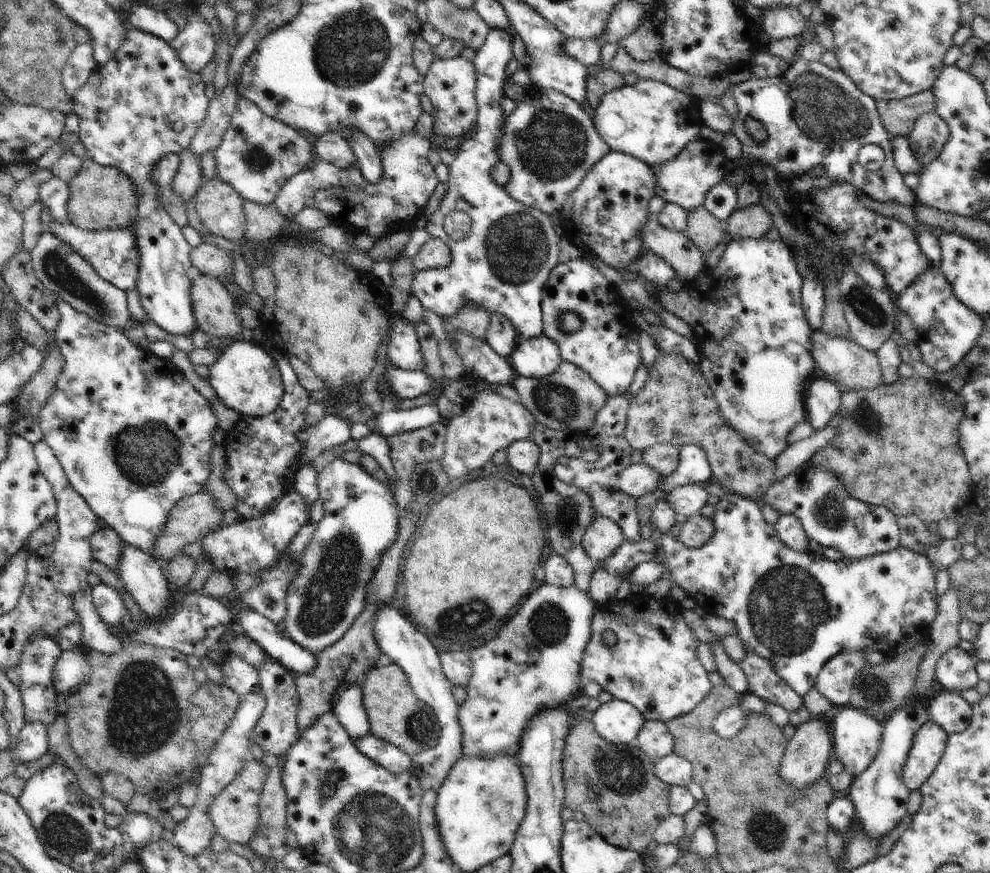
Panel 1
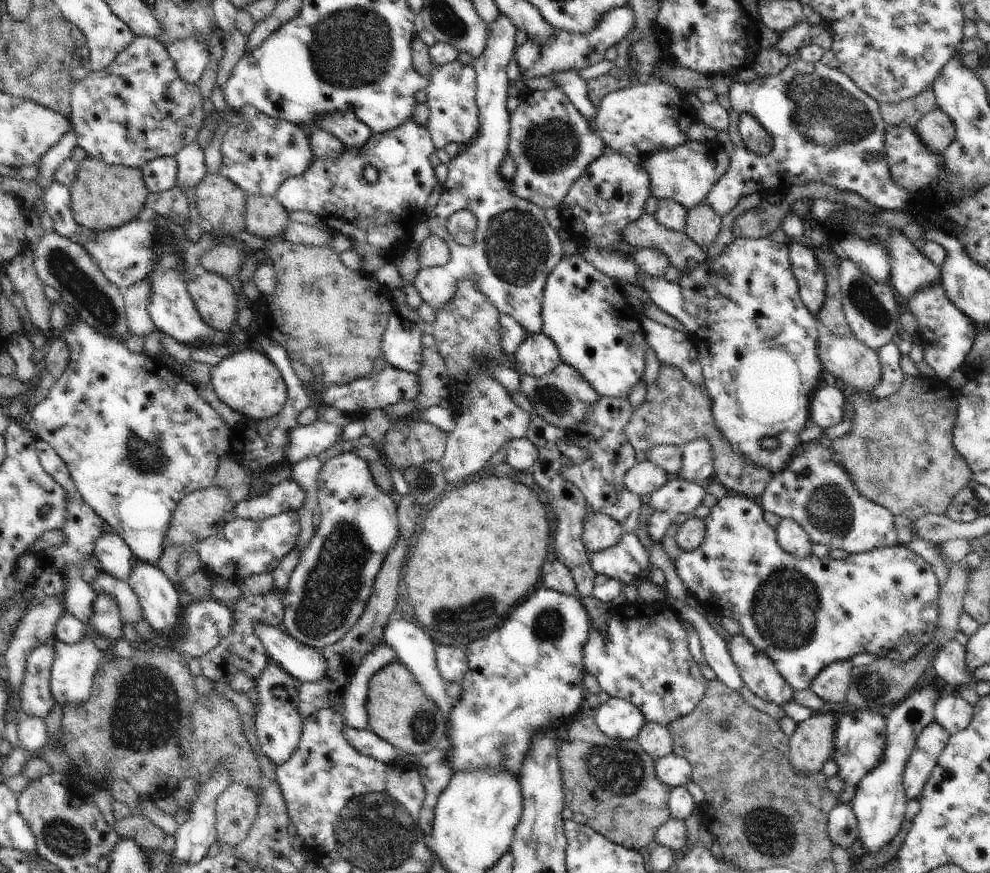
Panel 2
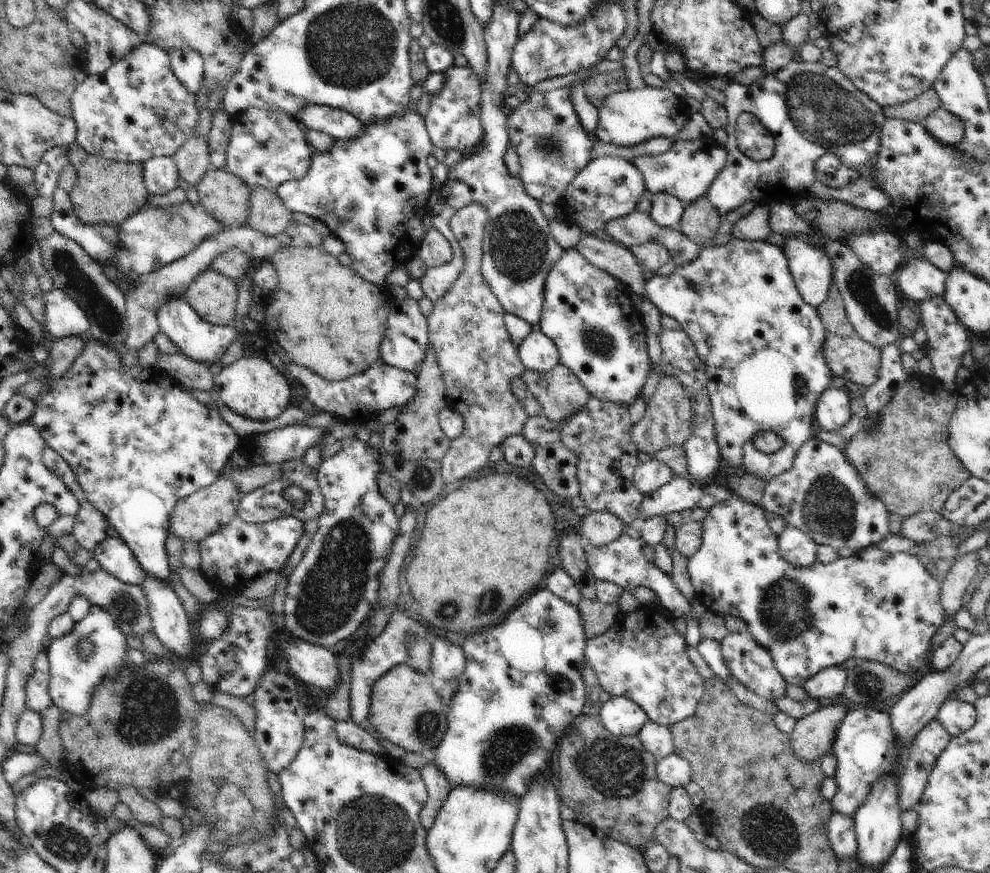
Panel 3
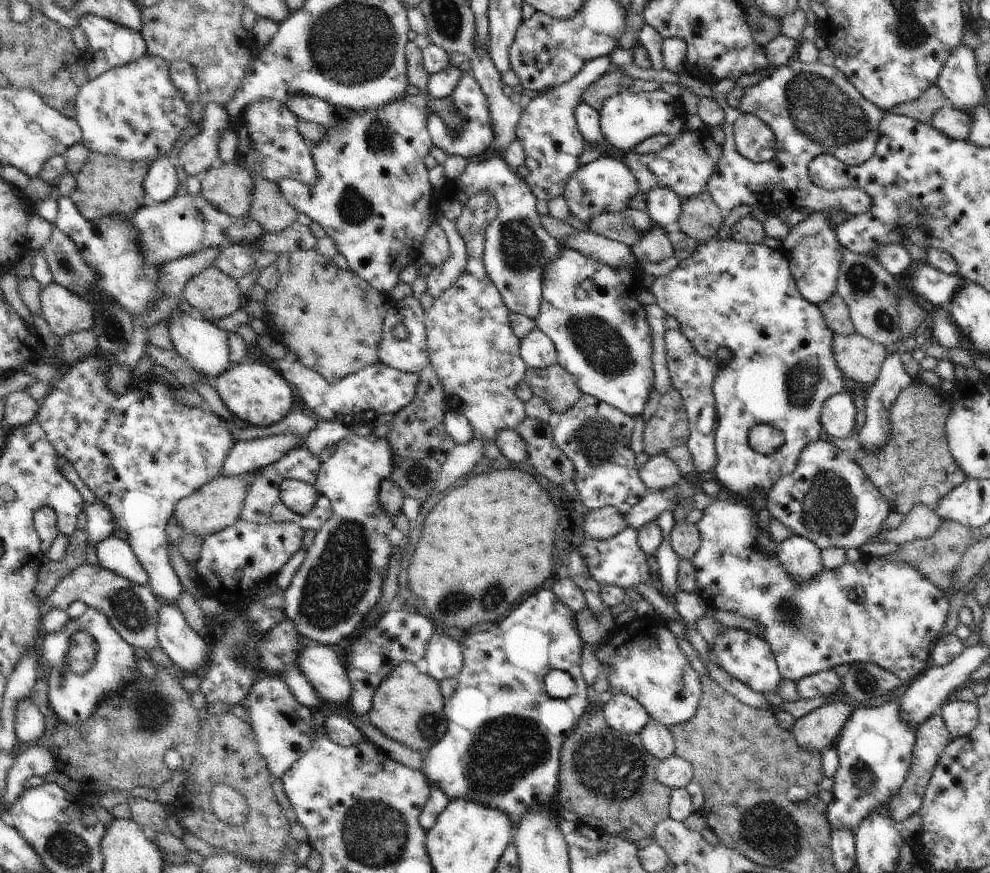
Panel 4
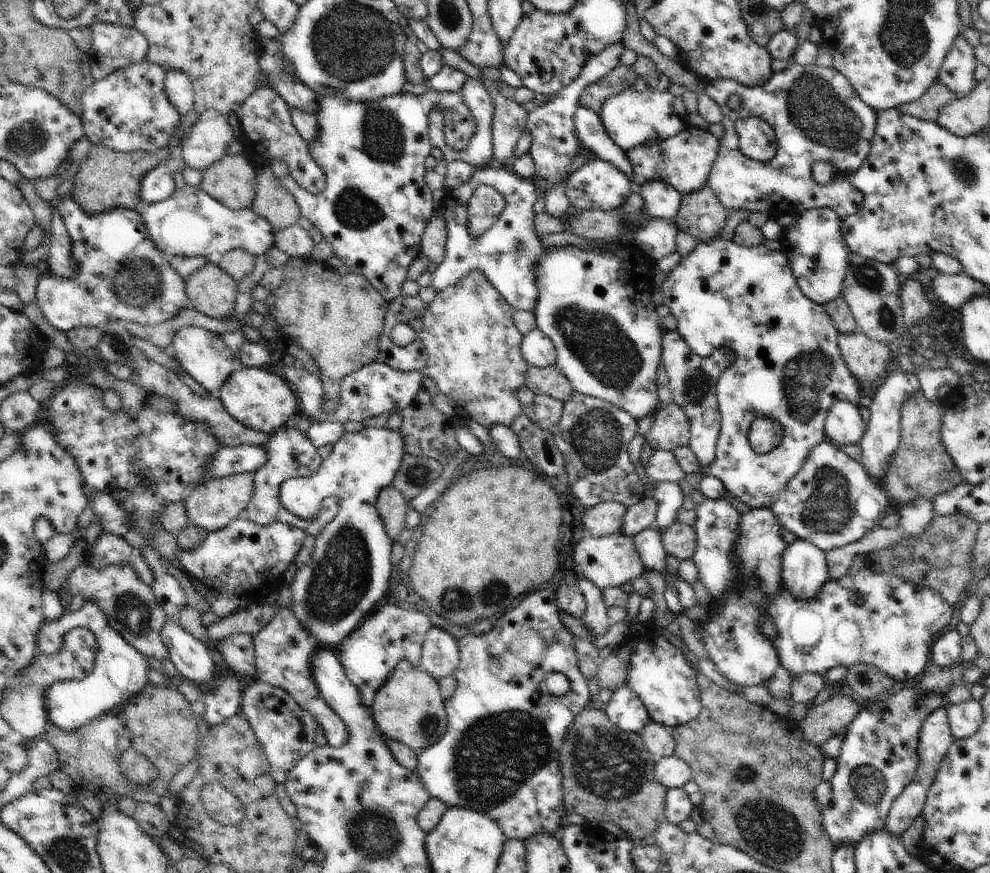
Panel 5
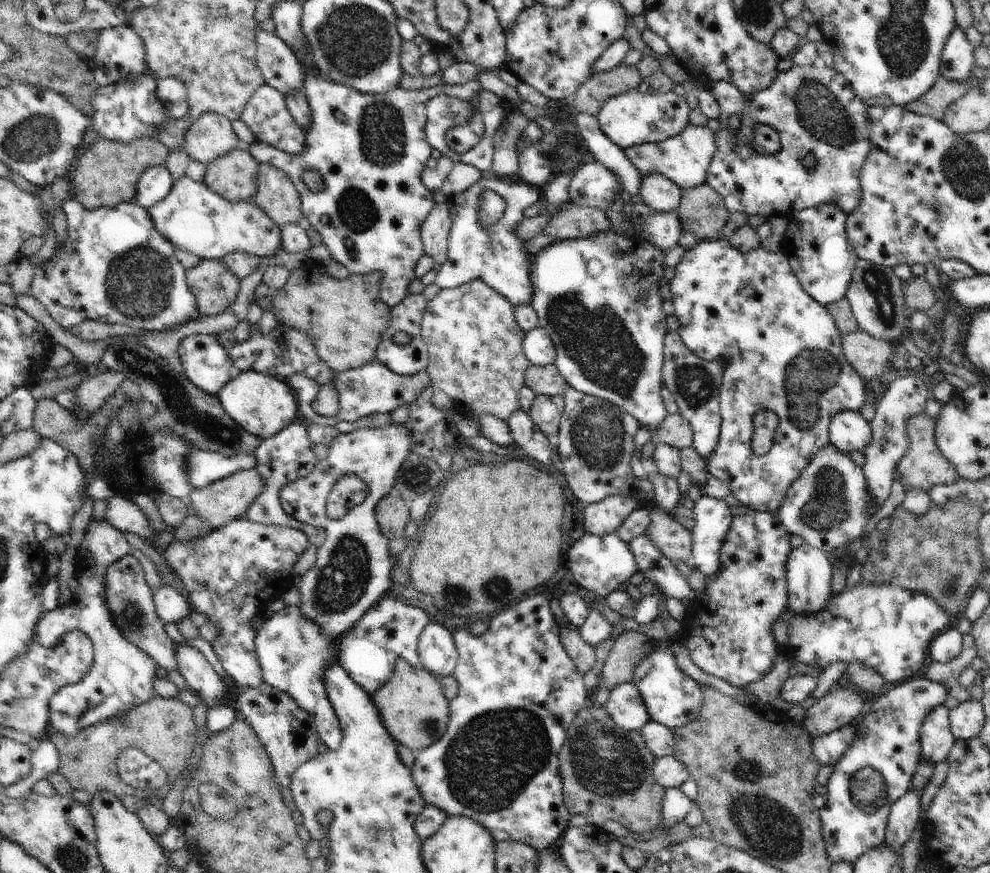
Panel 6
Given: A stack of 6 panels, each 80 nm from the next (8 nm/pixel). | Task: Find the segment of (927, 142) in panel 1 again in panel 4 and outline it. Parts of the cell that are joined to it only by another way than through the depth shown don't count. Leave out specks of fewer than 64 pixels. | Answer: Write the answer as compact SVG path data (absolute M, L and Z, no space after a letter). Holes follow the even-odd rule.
M948 101L934 113L929 123L947 137L966 140L973 127L973 116L966 109L956 108Z

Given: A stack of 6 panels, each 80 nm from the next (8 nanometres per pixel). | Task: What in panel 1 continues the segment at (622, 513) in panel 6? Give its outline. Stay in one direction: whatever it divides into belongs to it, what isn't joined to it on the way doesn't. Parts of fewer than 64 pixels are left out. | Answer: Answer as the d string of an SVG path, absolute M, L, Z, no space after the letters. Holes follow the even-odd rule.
M596 516L587 528L582 544L586 554L601 563L605 558L611 557L624 541L619 524L608 517Z

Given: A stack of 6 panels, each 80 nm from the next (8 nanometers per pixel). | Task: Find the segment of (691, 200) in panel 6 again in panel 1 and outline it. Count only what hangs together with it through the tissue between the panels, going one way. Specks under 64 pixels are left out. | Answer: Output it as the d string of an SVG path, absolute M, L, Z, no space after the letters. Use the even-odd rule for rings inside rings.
M704 205L689 212L686 230L683 232L704 255L708 255L722 240L727 224L716 218Z

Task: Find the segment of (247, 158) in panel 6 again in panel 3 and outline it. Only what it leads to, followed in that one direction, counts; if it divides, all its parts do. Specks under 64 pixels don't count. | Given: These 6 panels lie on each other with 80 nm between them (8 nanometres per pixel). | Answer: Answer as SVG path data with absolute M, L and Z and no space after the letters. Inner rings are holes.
M226 169L209 170L196 184L200 204L227 228L246 225L251 188Z

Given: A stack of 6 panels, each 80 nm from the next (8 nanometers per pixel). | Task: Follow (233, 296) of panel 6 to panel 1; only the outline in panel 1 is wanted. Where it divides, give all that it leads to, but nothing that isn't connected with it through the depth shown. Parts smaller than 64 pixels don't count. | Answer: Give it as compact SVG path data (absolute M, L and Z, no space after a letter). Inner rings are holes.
M198 275L191 284L191 301L197 328L214 335L218 341L223 341L228 336L241 332L241 318L238 308L234 304L232 295L228 293L226 286L217 278L210 275Z

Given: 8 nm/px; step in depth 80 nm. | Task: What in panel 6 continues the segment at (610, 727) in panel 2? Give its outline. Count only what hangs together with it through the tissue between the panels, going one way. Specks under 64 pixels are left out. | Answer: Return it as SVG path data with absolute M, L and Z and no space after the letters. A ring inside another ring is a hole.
M632 681L615 686L604 707L618 726L629 731L640 731L651 720L642 693Z

